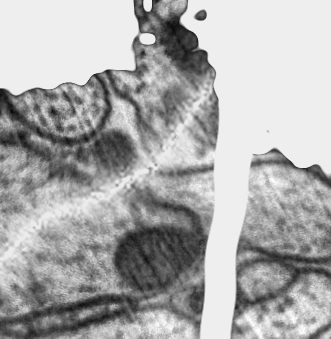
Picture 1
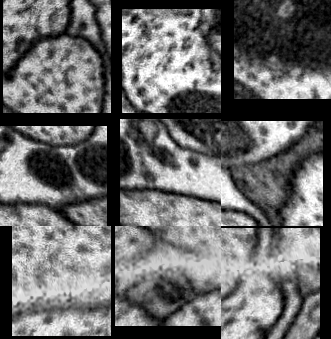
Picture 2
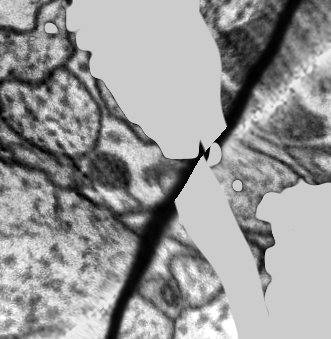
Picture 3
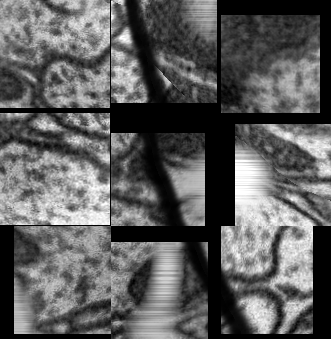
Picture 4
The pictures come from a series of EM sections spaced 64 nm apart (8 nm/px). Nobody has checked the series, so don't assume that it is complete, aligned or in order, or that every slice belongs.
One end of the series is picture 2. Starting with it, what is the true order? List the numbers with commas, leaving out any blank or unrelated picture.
2, 3, 4, 1

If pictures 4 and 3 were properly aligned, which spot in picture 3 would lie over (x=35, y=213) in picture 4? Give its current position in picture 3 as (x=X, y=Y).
(x=10, y=223)

